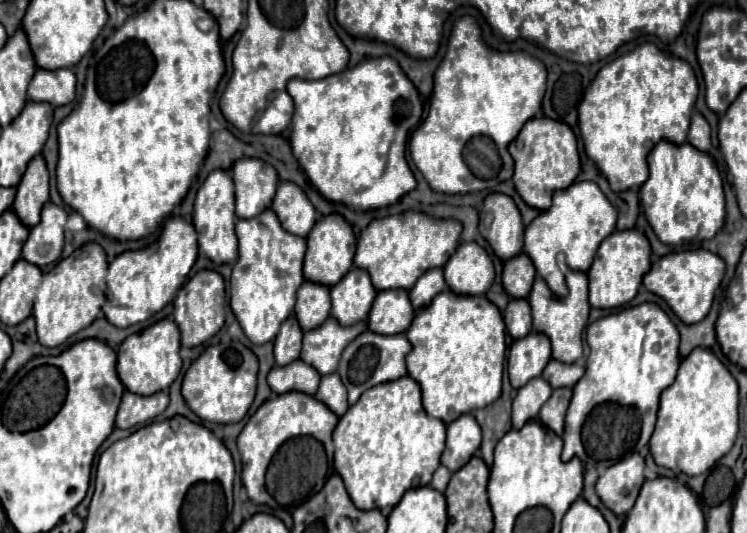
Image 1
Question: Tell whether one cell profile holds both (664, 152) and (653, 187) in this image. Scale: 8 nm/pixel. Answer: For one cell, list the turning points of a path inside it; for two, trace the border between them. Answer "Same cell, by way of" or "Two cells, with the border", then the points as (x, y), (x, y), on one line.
Same cell, by way of (659, 159)

